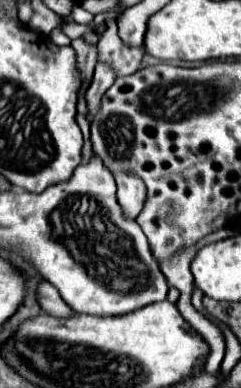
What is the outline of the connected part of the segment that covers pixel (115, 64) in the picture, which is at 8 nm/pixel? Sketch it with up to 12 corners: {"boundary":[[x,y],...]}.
{"boundary":[[115,20],[97,42],[97,62],[121,78],[139,70],[143,48],[119,40]]}

